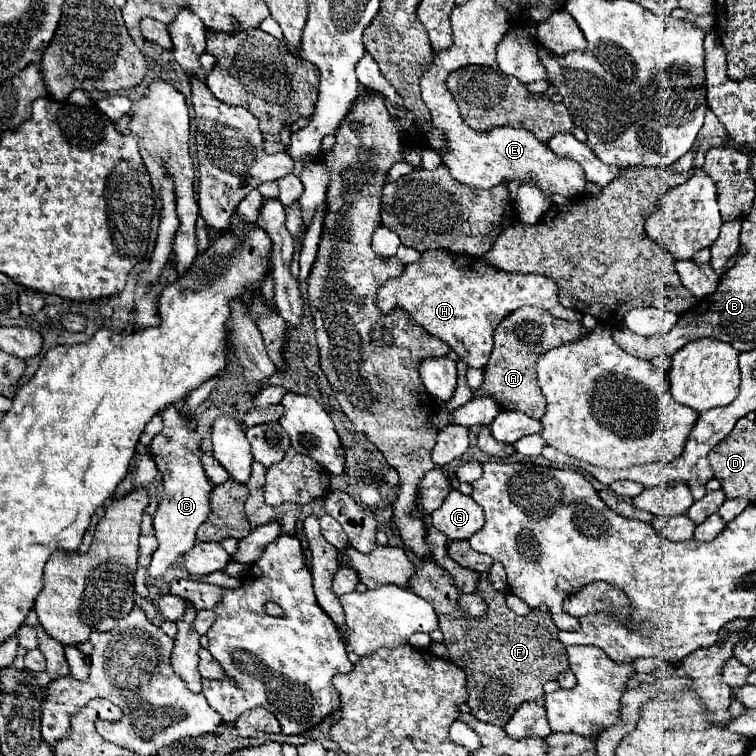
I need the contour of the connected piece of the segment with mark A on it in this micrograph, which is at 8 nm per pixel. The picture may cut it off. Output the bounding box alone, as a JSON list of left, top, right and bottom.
[474,307,590,419]

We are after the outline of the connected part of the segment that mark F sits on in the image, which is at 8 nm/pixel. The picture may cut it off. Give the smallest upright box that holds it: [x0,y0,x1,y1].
[408,563,570,727]

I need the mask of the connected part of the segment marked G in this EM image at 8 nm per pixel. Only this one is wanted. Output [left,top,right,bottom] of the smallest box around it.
[432,489,484,539]

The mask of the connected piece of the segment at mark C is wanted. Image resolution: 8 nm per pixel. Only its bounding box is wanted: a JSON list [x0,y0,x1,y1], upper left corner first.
[148,407,212,579]

